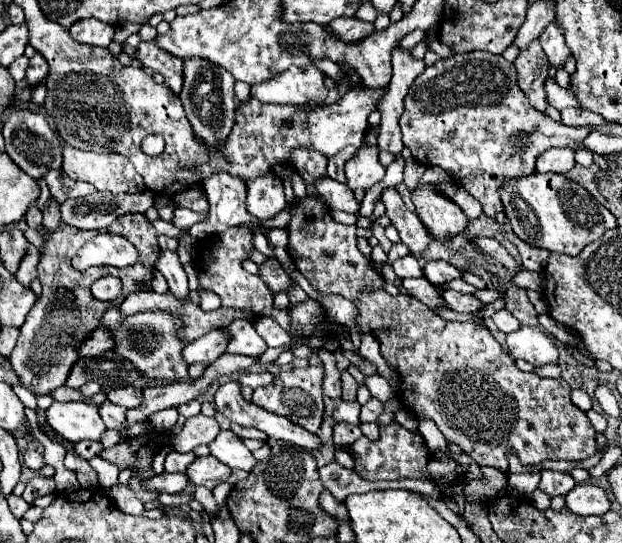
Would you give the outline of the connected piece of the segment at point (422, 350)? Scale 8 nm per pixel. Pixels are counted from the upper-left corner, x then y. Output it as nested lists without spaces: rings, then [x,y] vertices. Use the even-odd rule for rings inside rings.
[[[295,149],[295,153],[291,153],[291,167],[297,175],[301,175],[307,187],[307,197],[287,203],[287,211],[291,215],[287,225],[287,251],[293,257],[297,269],[307,277],[319,295],[341,295],[355,305],[359,335],[371,333],[379,341],[381,355],[387,365],[401,377],[397,395],[407,413],[413,417],[431,419],[445,439],[461,447],[463,453],[467,453],[477,465],[507,469],[509,453],[515,453],[525,467],[539,465],[547,459],[583,461],[595,455],[595,429],[587,415],[571,403],[571,391],[563,379],[543,379],[535,373],[523,373],[485,327],[475,323],[445,321],[415,297],[391,297],[383,289],[385,279],[377,273],[373,261],[363,257],[363,253],[357,249],[355,225],[341,225],[333,221],[327,205],[319,201],[319,195],[315,195],[315,181],[319,177],[327,177],[327,157],[323,157],[323,153],[315,153],[313,149]],[[325,251],[329,251],[331,257],[325,257]]]

